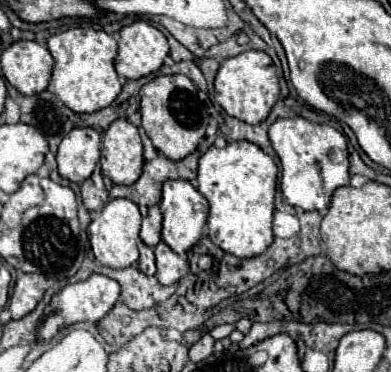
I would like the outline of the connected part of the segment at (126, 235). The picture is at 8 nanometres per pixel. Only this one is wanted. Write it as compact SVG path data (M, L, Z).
M111 199L99 213L91 213L91 225L87 233L95 259L101 265L113 269L123 269L133 265L139 259L139 251L137 251L139 227L141 227L141 213L131 199Z

